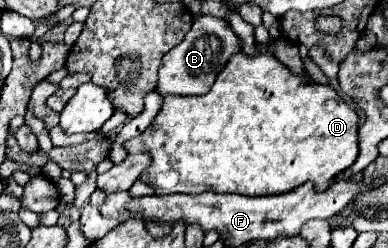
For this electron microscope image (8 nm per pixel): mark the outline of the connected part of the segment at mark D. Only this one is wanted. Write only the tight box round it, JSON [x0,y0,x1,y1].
[126,52,358,196]

